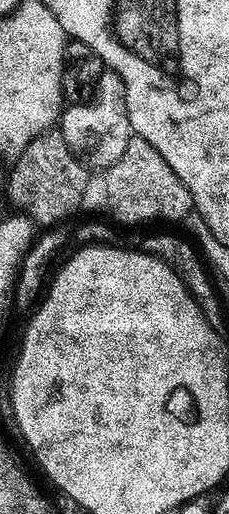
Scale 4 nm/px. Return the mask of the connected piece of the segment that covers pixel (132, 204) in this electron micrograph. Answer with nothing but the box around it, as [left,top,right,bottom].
[105,138,194,224]

